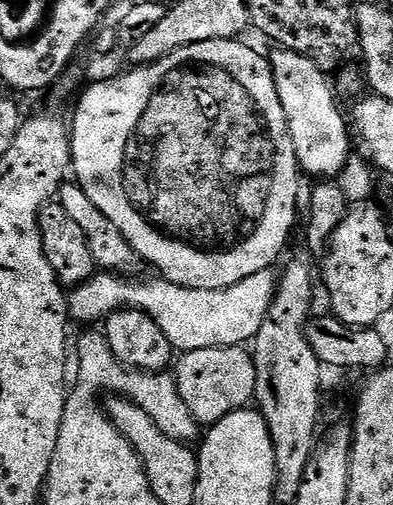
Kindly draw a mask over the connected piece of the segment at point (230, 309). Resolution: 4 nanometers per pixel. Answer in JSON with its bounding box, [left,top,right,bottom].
[68,268,277,353]

